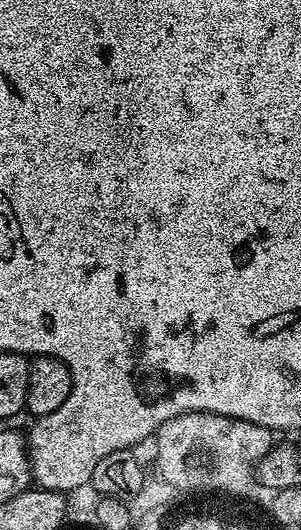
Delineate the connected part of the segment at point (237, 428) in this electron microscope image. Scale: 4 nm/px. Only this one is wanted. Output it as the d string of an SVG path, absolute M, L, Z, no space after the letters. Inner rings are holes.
M190 412L179 418L171 418L167 426L160 427L154 435L156 446L155 473L163 479L168 479L168 484L176 483L185 486L185 489L203 489L212 495L247 495L248 489L258 478L258 467L264 457L271 452L274 445L273 431L265 426L238 423L235 418L227 418L221 414L207 414L206 412Z

